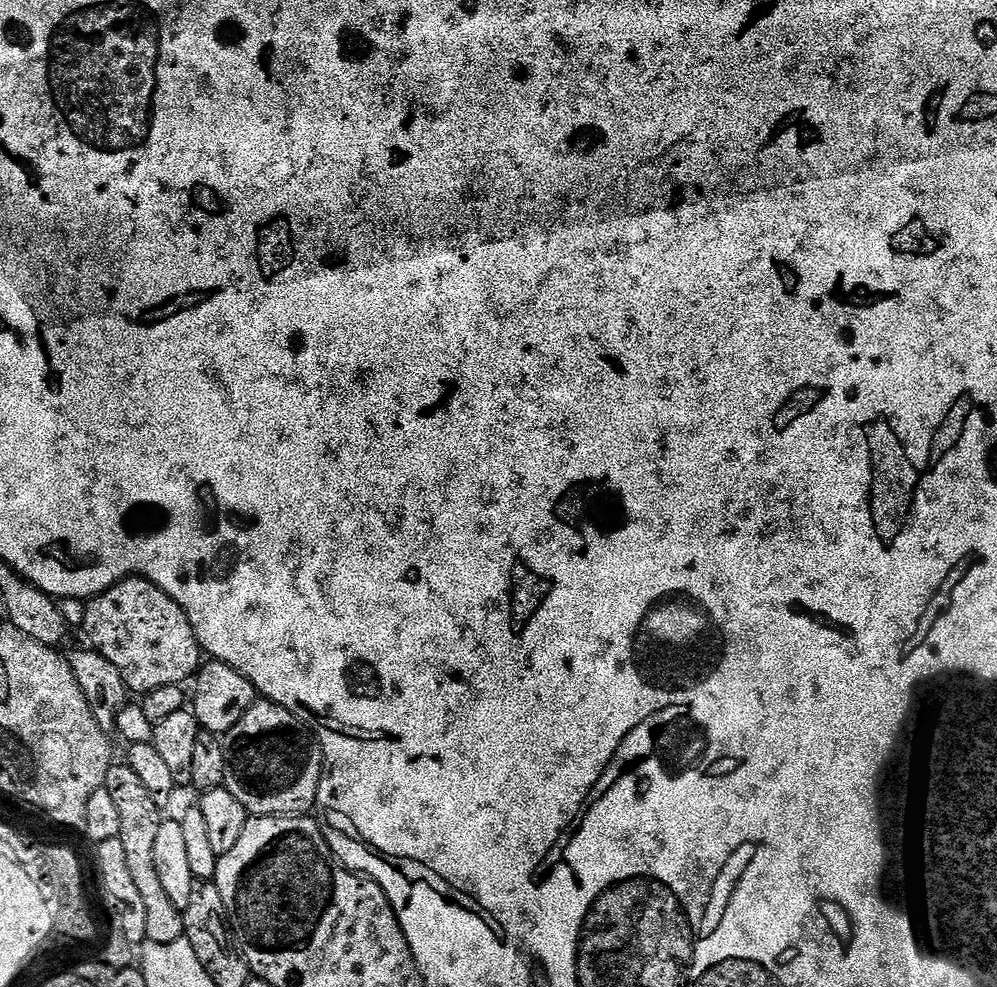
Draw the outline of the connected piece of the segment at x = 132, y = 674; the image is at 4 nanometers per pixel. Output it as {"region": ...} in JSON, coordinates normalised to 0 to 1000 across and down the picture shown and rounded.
{"region":[[[130,584],[87,609],[82,636],[88,639],[87,651],[118,678],[132,703],[158,699],[158,695],[184,694],[203,676],[203,658],[191,626],[171,602],[142,584]]]}

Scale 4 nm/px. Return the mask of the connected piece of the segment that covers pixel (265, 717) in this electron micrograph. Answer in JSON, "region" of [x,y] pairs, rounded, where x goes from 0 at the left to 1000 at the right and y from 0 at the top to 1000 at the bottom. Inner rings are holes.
{"region":[[[258,708],[251,719],[239,727],[239,736],[224,743],[223,753],[229,769],[227,797],[239,813],[243,813],[243,817],[247,817],[250,828],[295,827],[312,824],[317,819],[321,786],[325,783],[325,761],[317,750],[317,743],[291,719],[273,709]]]}

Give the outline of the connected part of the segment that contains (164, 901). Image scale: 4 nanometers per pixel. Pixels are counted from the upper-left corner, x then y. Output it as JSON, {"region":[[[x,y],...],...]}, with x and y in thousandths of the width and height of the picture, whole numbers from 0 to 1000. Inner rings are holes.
{"region":[[[127,772],[113,773],[104,789],[103,798],[110,800],[114,814],[118,816],[118,826],[122,833],[119,849],[126,864],[130,886],[146,918],[146,953],[179,954],[186,951],[185,925],[175,918],[175,914],[171,914],[166,901],[158,891],[158,881],[154,881],[154,852],[162,830],[161,816],[152,807],[150,800],[146,800],[138,784],[134,784]]]}

